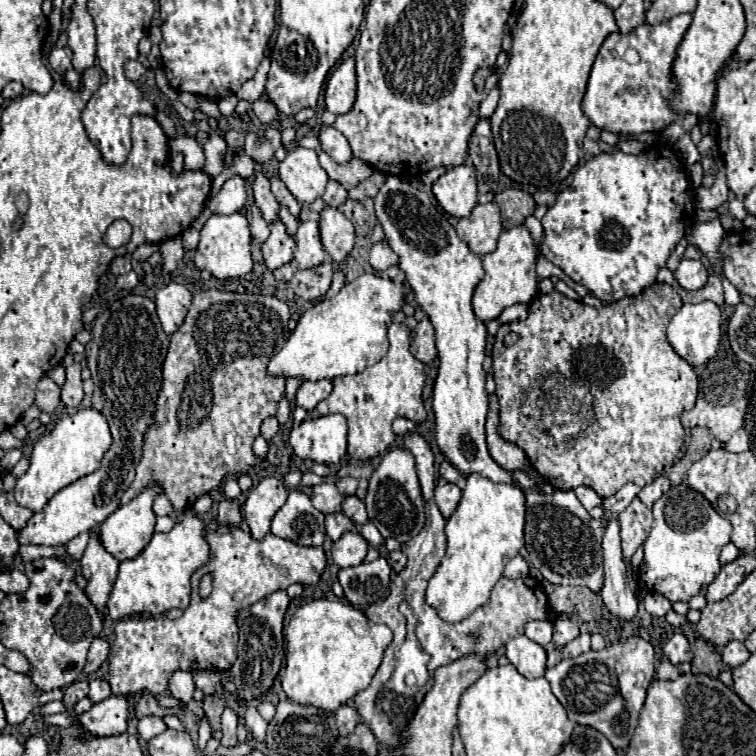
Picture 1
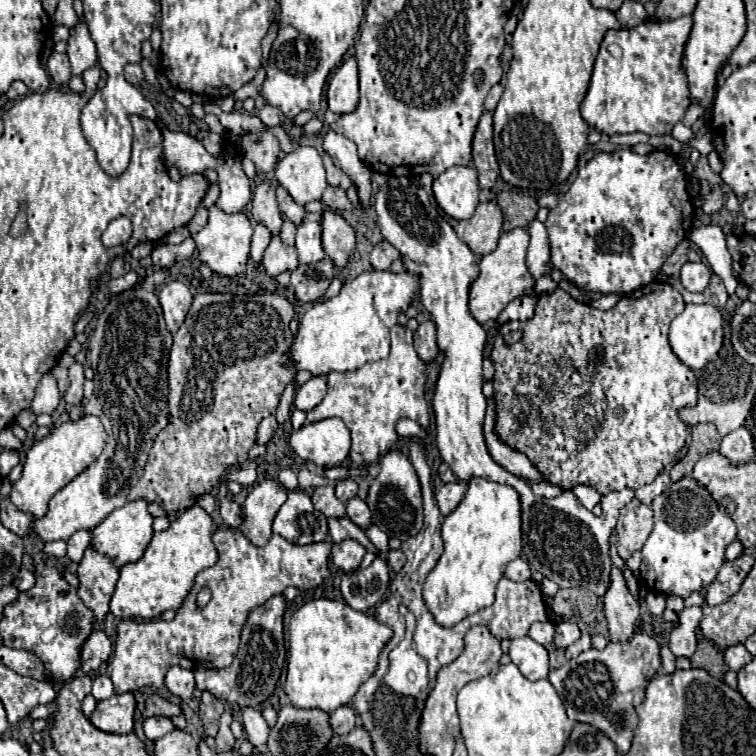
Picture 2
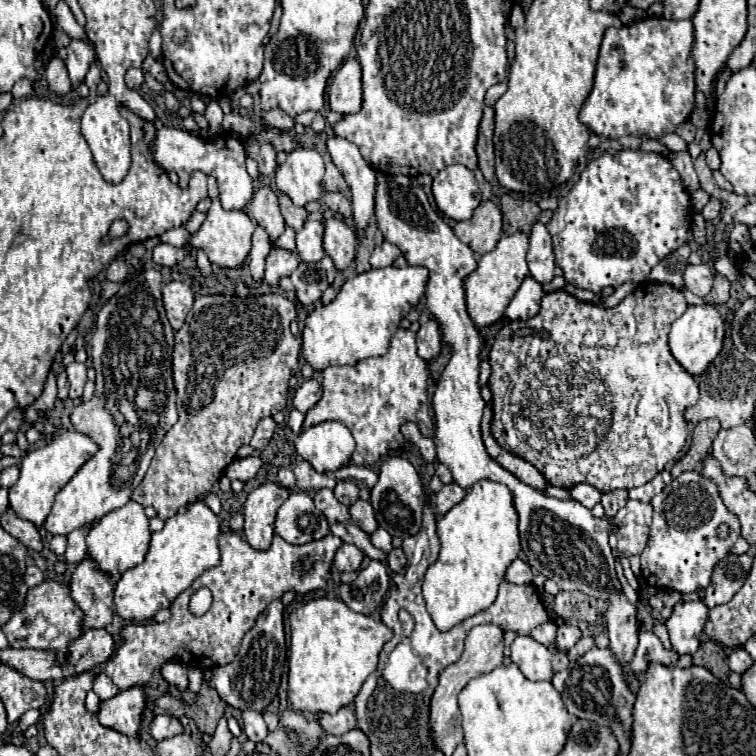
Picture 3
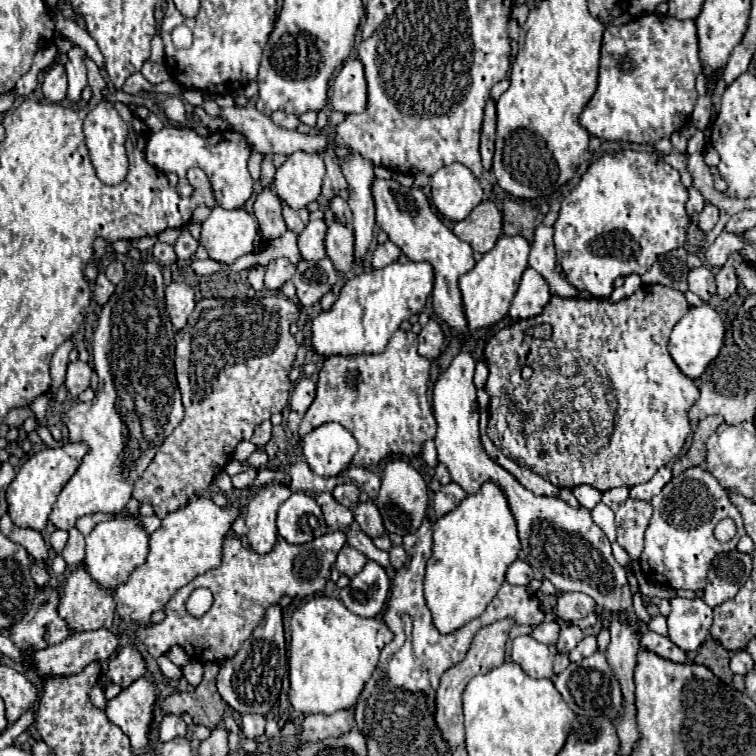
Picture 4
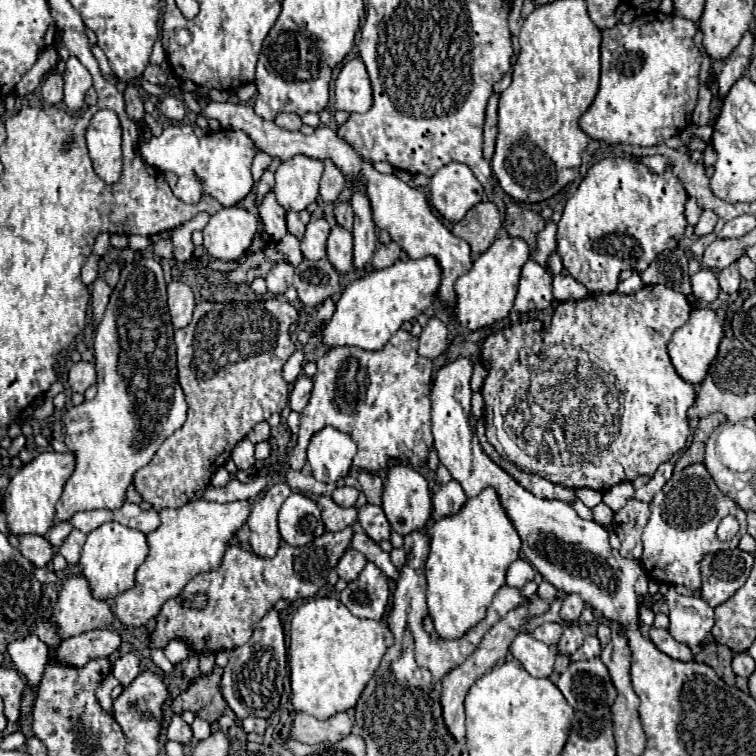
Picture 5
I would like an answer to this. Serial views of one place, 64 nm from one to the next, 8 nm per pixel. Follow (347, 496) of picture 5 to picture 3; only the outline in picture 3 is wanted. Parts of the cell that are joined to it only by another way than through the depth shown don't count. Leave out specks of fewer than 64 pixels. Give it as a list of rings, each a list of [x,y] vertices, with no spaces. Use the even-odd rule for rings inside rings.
[[[340,480],[340,482],[336,484],[336,488],[334,488],[334,496],[336,496],[342,504],[352,506],[352,504],[358,500],[358,486],[356,486],[356,482],[352,482],[352,480]]]

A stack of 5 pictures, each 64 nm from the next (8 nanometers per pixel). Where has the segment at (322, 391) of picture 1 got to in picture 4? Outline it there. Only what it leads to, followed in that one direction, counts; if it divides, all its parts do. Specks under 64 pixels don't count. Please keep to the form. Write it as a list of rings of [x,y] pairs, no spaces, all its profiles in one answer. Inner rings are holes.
[[[300,378],[290,398],[290,408],[304,414],[316,396],[316,382],[312,378]]]

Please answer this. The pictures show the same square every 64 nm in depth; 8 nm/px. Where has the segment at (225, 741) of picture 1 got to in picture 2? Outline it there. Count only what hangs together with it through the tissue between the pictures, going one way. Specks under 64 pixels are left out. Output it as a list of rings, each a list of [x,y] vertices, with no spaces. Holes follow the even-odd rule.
[[[224,712],[222,718],[220,718],[220,730],[218,730],[218,736],[216,736],[216,754],[220,752],[228,752],[234,748],[234,734],[230,730],[230,722],[232,722],[232,714],[230,712]]]

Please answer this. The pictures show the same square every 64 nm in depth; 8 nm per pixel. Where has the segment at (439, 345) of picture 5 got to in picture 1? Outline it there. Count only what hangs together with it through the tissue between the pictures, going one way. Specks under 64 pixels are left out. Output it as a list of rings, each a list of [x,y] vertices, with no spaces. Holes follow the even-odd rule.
[[[424,318],[422,322],[418,322],[417,326],[412,330],[412,344],[410,348],[412,354],[420,360],[420,362],[432,362],[436,358],[436,344],[434,344],[434,328],[428,318]]]

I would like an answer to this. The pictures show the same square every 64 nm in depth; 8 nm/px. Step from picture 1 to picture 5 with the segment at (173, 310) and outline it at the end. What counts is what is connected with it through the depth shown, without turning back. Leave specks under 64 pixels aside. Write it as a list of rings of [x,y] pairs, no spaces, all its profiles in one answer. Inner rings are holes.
[[[182,282],[168,284],[168,308],[174,328],[184,328],[192,320],[194,312],[194,294],[192,288]]]

